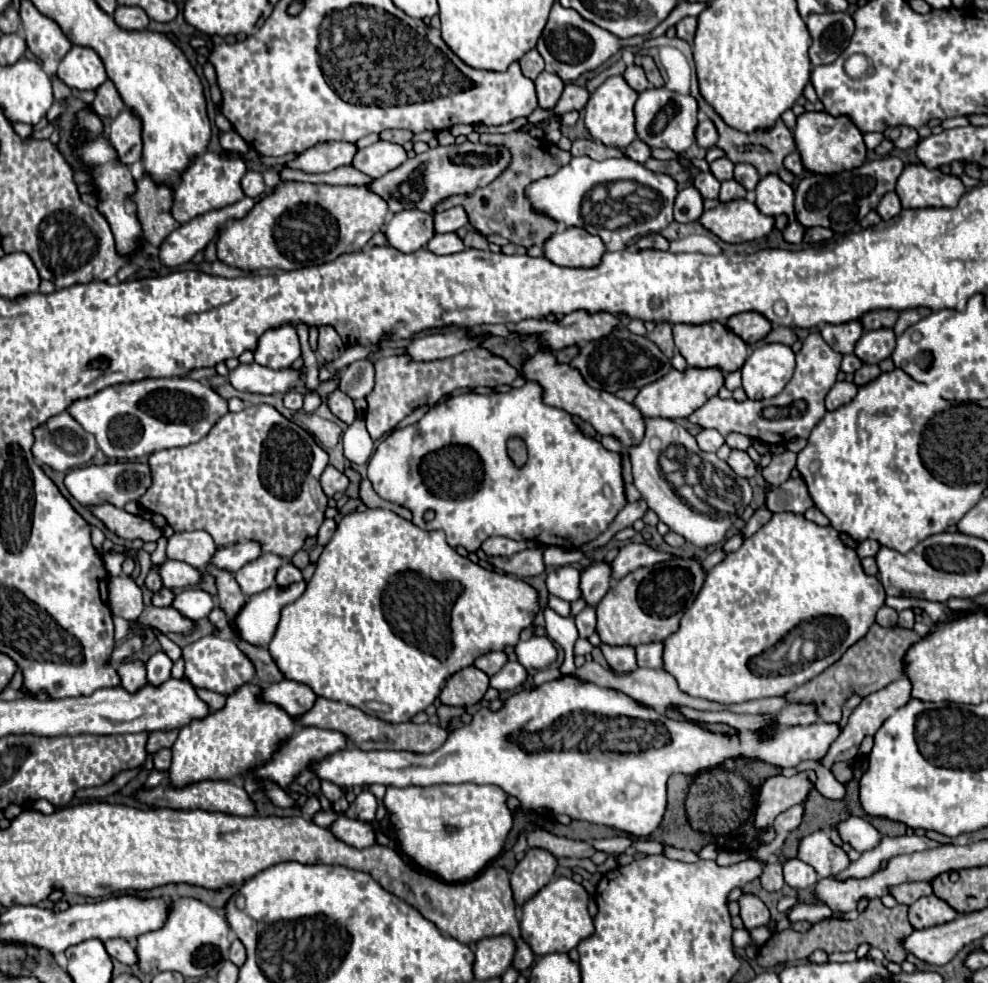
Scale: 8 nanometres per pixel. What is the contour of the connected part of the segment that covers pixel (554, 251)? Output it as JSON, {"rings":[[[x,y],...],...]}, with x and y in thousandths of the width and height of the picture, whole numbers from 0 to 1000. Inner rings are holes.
{"rings":[[[589,231],[563,235],[551,245],[551,261],[569,272],[601,272],[611,255],[611,247]]]}

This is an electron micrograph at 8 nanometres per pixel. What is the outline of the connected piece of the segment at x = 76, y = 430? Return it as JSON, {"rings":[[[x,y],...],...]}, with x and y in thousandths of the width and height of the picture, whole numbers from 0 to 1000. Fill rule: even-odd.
{"rings":[[[65,418],[63,422],[57,422],[55,426],[51,426],[49,430],[45,430],[43,434],[38,434],[34,438],[34,465],[53,475],[55,479],[71,479],[71,477],[77,477],[81,473],[87,473],[97,461],[99,461],[99,451],[97,451],[97,445],[91,443],[89,438],[85,438],[85,434],[69,420]]]}

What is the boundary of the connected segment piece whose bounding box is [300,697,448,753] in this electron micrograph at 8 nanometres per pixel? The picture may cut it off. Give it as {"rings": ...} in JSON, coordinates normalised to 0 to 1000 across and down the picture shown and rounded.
{"rings":[[[324,709],[322,715],[318,715],[318,723],[314,723],[314,727],[310,727],[310,731],[304,731],[306,738],[318,738],[318,740],[330,740],[330,742],[340,742],[346,744],[354,750],[356,758],[360,758],[366,764],[374,764],[374,762],[411,762],[411,764],[421,764],[421,766],[437,766],[443,760],[447,760],[447,756],[453,750],[453,744],[445,742],[443,738],[437,736],[393,736],[387,733],[379,727],[372,727],[368,723],[364,723],[362,719],[356,719],[352,715],[344,715],[344,713],[336,713],[330,709]]]}

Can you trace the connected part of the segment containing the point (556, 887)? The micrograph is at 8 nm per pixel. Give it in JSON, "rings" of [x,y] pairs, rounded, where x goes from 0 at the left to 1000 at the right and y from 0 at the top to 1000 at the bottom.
{"rings":[[[563,892],[528,921],[528,935],[526,935],[528,955],[536,961],[540,972],[575,969],[589,955],[599,951],[601,941],[593,925],[595,915],[597,913],[587,898],[581,898],[575,892]]]}

